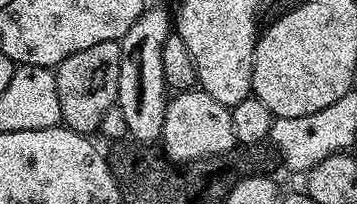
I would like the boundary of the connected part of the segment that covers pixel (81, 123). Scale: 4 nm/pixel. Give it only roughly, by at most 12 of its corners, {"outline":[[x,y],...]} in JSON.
{"outline":[[119,42],[68,55],[54,74],[62,125],[101,130],[118,100]]}

